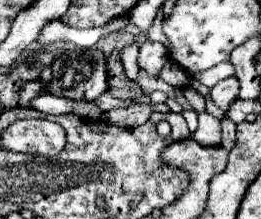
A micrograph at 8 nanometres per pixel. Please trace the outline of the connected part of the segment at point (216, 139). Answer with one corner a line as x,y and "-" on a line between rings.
199,113
199,129
191,135
203,147
221,145
221,121
211,113

